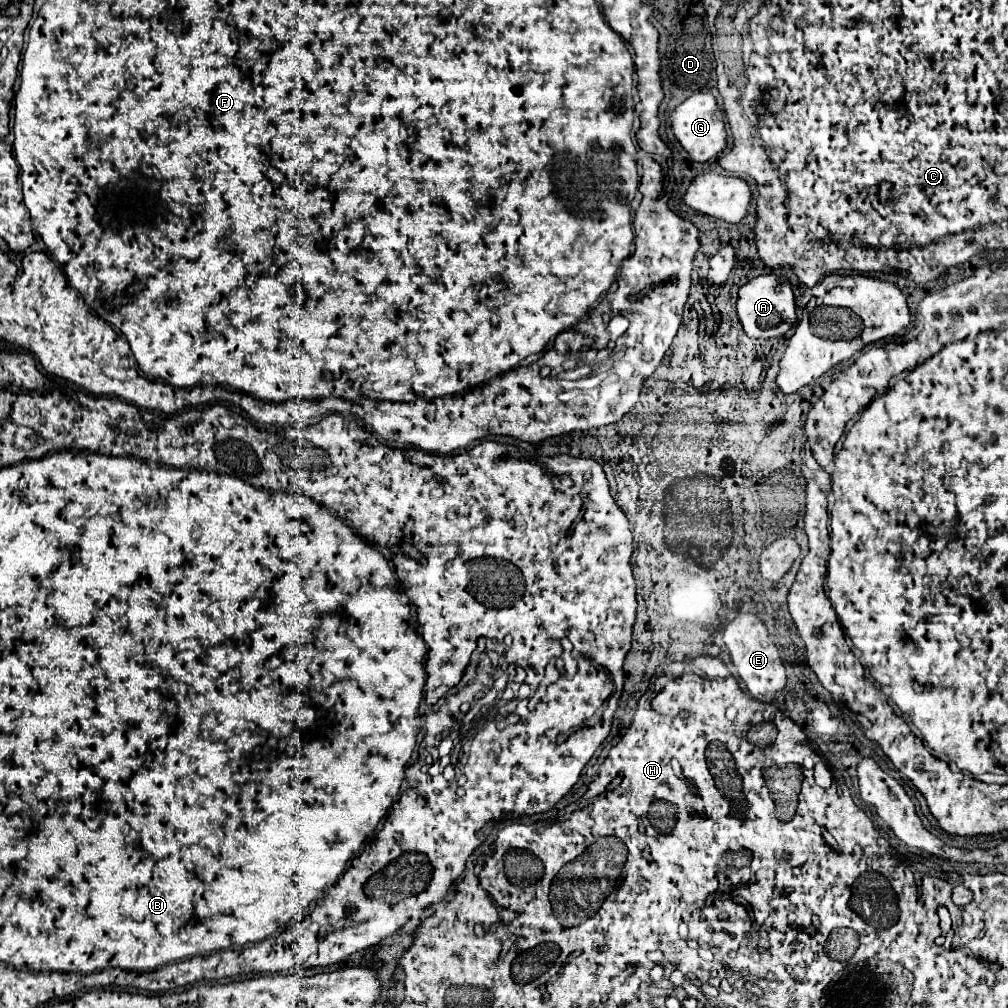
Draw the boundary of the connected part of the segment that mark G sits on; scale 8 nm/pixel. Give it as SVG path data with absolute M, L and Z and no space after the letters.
M695 92L683 104L679 104L677 110L673 110L673 114L671 114L673 134L679 140L679 144L687 150L691 160L695 160L695 162L709 162L717 154L721 154L721 150L727 144L723 116L725 114L719 108L719 104L717 104L717 100L713 98L711 92Z

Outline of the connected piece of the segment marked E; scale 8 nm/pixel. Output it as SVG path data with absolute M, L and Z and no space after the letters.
M745 612L739 614L735 620L731 620L723 632L725 646L729 648L729 656L745 682L749 694L755 698L759 694L775 694L777 690L783 690L787 684L787 674L785 674L785 662L779 656L779 648L773 644L769 638L769 632L765 624L759 620L759 616Z

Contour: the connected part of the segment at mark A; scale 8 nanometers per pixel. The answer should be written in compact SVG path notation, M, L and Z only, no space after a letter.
M767 274L757 276L739 288L737 300L737 316L743 324L743 330L751 338L775 338L785 336L797 322L797 306L795 294L791 290L791 282L783 274Z

